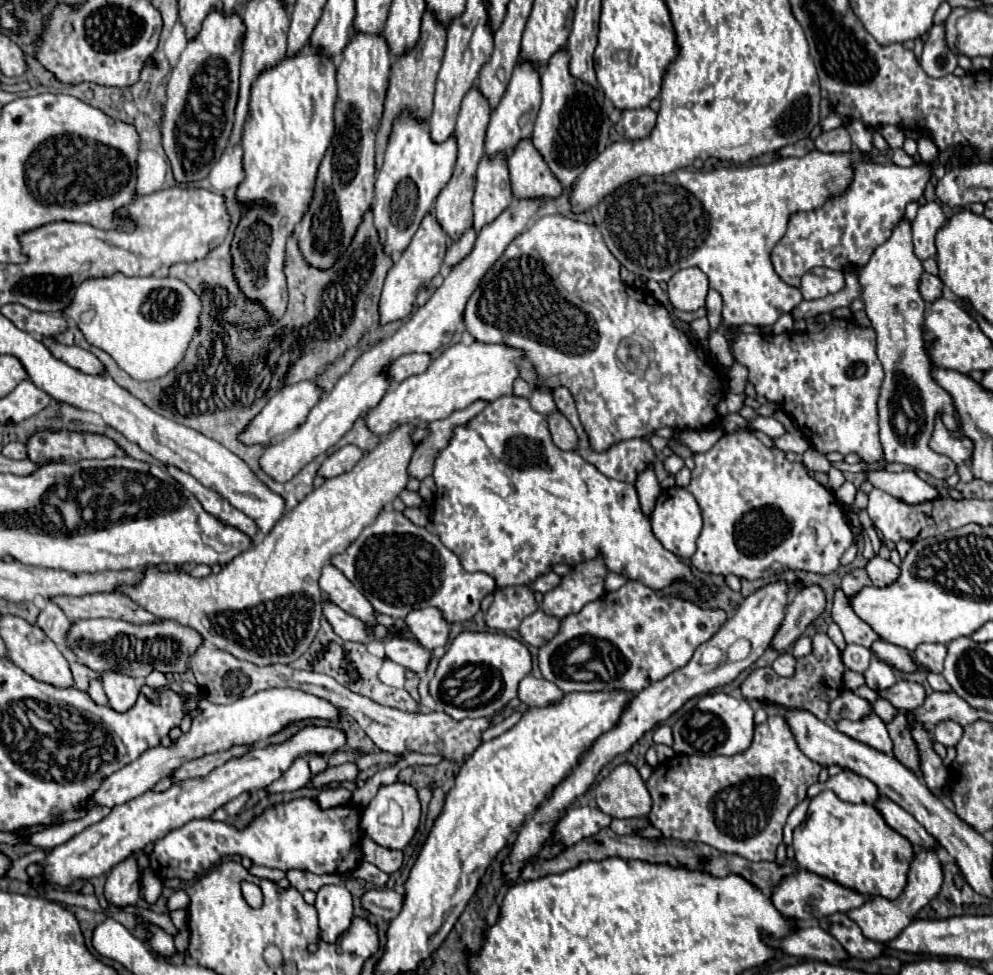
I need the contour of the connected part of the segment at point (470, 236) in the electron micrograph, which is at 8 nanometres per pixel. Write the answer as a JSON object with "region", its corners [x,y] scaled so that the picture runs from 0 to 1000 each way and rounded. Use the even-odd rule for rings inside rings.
{"region":[[[473,232],[461,246],[455,246],[455,248],[451,250],[451,258],[449,258],[449,265],[447,265],[449,273],[457,273],[457,271],[461,271],[467,263],[471,263],[473,256],[475,256],[475,252],[477,252],[477,246],[479,246],[479,238],[477,238],[475,232]]]}

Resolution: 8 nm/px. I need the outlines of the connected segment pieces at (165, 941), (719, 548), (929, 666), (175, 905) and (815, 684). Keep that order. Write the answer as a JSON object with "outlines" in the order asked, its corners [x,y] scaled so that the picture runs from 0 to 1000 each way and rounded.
{"outlines":[[[[151,950],[151,956],[153,956],[153,962],[149,968],[153,974],[157,974],[161,981],[173,981],[177,976],[173,960],[169,960],[165,954],[161,954],[157,950]]],[[[749,443],[729,445],[713,464],[699,466],[701,480],[693,505],[701,511],[707,523],[707,546],[703,564],[697,570],[697,581],[709,589],[741,589],[751,595],[785,585],[804,583],[822,589],[838,589],[846,581],[848,568],[858,558],[858,546],[848,531],[848,521],[836,503],[812,486],[808,474],[794,474],[783,459],[771,459],[761,447]]],[[[926,661],[920,667],[920,675],[928,685],[947,691],[951,675],[953,675],[953,663],[951,661]]],[[[179,913],[175,919],[171,919],[171,923],[169,923],[169,933],[175,935],[175,933],[183,933],[183,931],[189,931],[189,923],[185,921],[185,915]]],[[[822,650],[818,654],[818,671],[804,675],[802,681],[802,691],[796,695],[783,693],[775,683],[771,685],[761,685],[755,689],[755,693],[747,699],[745,708],[751,718],[761,718],[761,720],[775,720],[783,722],[788,726],[808,726],[824,734],[824,738],[832,738],[834,734],[834,722],[848,710],[848,691],[850,691],[850,681],[846,677],[846,669],[840,663],[840,658],[834,654],[834,650]]]]}

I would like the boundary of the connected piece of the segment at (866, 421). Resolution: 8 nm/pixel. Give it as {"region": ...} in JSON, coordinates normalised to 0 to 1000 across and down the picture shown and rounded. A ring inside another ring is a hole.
{"region":[[[840,326],[832,338],[824,343],[741,343],[735,349],[737,365],[743,373],[753,377],[753,392],[761,398],[763,406],[783,414],[800,431],[816,455],[832,466],[864,466],[870,474],[882,474],[890,470],[888,455],[884,451],[884,400],[890,388],[888,373],[882,365],[882,343],[878,336],[866,336],[858,328]]]}

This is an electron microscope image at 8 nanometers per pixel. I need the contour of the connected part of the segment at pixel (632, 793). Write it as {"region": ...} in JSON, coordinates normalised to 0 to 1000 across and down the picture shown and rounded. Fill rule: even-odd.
{"region":[[[634,784],[620,786],[598,810],[600,825],[616,839],[653,839],[657,818],[642,794]]]}

